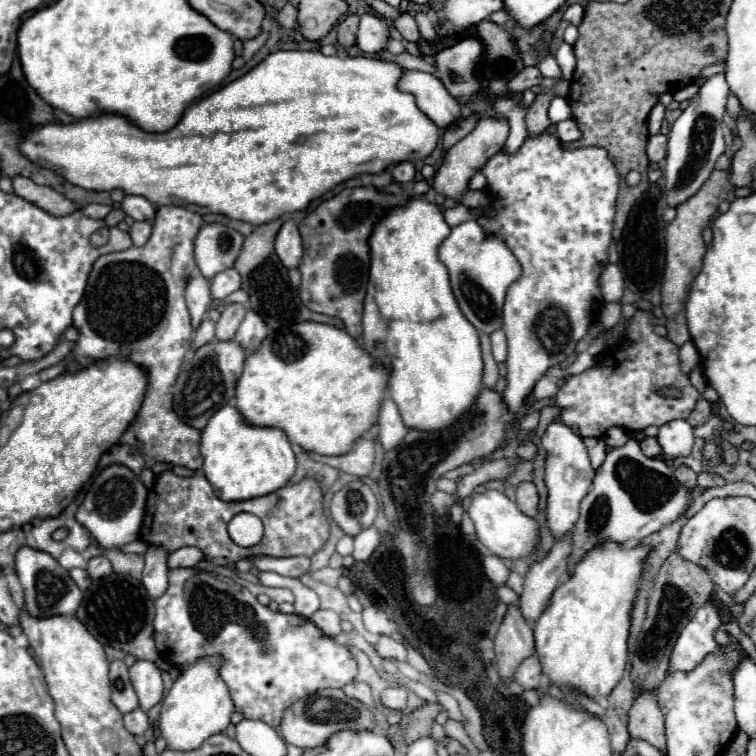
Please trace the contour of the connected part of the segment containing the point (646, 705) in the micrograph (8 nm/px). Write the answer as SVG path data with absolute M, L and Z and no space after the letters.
M639 694L629 708L629 734L633 738L643 738L657 750L665 752L665 726L663 712L659 710L655 694Z

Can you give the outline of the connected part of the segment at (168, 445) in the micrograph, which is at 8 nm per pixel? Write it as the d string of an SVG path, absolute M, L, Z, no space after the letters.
M161 206L157 208L153 232L145 246L131 246L123 252L105 254L93 264L87 282L87 292L83 294L81 302L73 310L73 326L79 330L79 338L75 342L75 348L71 350L73 364L69 368L71 372L75 372L109 356L127 358L139 364L139 368L147 372L149 382L141 410L137 412L137 418L131 422L129 430L135 434L143 456L151 456L155 462L167 462L171 466L185 466L191 470L199 470L203 466L203 458L199 454L201 430L187 426L179 418L179 414L175 414L171 386L179 376L179 368L193 340L193 326L185 306L185 288L187 288L187 278L191 278L191 274L195 272L193 240L199 228L201 228L199 214L183 206Z

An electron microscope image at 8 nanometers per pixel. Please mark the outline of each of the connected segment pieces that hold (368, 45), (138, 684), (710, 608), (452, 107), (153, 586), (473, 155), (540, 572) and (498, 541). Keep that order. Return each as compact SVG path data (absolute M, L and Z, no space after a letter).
M363 14L361 22L359 22L359 32L357 32L357 46L365 52L365 54L377 54L381 52L387 42L389 42L391 34L389 34L389 26L387 22L377 16L377 14Z
M137 660L131 668L131 682L137 692L141 708L147 712L153 708L157 702L163 698L163 680L161 680L161 670L149 662L149 660Z
M705 602L695 618L683 628L673 652L671 652L671 664L669 670L693 670L705 654L719 648L719 644L713 638L713 632L721 626L721 618L717 608L711 602Z
M405 70L397 82L397 88L413 94L419 110L425 112L439 128L447 128L461 118L457 100L447 94L447 88L433 74Z
M149 546L145 554L143 586L153 600L167 590L167 550L163 550L163 546Z
M489 116L489 118L481 118L477 122L477 126L471 130L471 134L467 134L463 140L459 140L451 150L445 152L443 156L443 162L441 162L441 168L437 170L435 174L435 182L433 182L433 188L447 196L447 198L455 198L459 200L461 194L467 192L469 188L469 178L481 170L481 166L493 156L497 154L503 146L505 146L505 140L507 140L507 134L509 134L509 126L507 126L507 120L505 118L495 118L495 116Z
M567 532L555 546L551 548L549 556L541 562L535 562L527 576L525 588L521 594L521 612L527 622L535 622L539 614L547 608L553 590L561 584L563 576L569 570L569 556L571 556L571 532Z
M485 490L481 494L473 494L473 500L467 508L469 518L475 524L477 538L499 558L517 560L527 558L537 550L539 544L539 522L527 514L523 514L515 502L511 502L499 490Z

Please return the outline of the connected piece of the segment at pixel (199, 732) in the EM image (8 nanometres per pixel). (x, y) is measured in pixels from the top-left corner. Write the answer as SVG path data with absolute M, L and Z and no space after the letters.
M203 656L195 664L181 670L179 678L167 692L159 716L159 730L167 744L175 750L195 750L213 734L225 732L235 712L227 684L219 676L223 664L221 656Z

